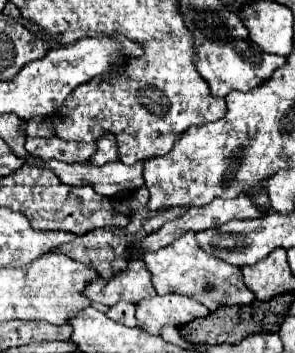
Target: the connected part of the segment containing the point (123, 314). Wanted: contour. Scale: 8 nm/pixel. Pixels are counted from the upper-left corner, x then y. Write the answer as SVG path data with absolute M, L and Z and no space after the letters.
M117 302L115 306L109 308L107 316L113 318L115 322L125 324L125 326L137 326L137 320L135 320L135 304L129 304L129 302Z

